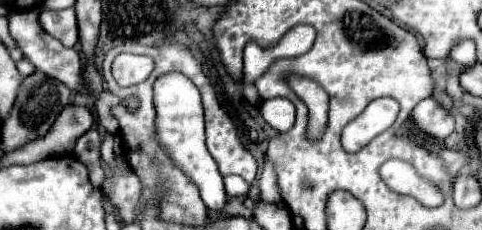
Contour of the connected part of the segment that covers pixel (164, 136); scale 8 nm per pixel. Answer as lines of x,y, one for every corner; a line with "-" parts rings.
166,72
154,82
154,108
154,140
170,156
172,164
198,186
204,204
210,210
222,210
226,202
226,190
218,166
204,144
204,112
198,88
182,72

